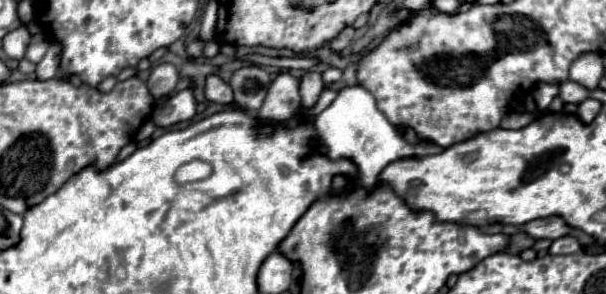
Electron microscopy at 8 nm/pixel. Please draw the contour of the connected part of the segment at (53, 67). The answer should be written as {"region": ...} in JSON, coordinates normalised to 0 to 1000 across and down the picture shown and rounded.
{"region":[[[83,139],[79,180],[73,187],[73,201],[59,221],[59,269],[63,276],[79,276],[89,269],[92,241],[96,241],[96,207],[99,207],[99,153],[92,139]]]}

